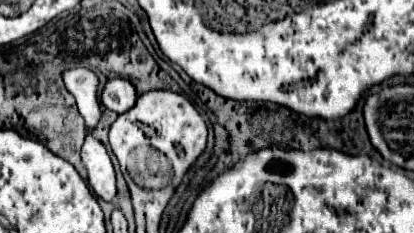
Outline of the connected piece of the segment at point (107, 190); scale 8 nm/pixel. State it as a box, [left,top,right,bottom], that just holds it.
[82,136,116,202]

